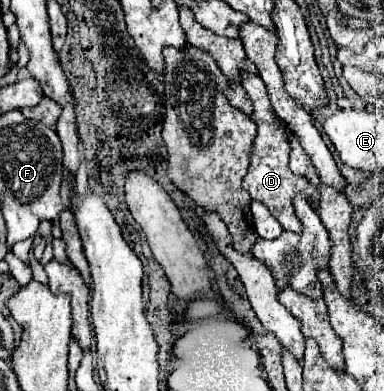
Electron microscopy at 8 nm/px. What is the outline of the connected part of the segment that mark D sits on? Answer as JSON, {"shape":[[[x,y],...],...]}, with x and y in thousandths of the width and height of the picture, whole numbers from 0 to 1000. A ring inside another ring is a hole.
{"shape":[[[628,182],[628,217],[643,233],[659,284],[654,284],[654,304],[669,320],[669,345],[654,376],[654,422],[648,422],[648,442],[633,453],[633,478],[654,494],[659,509],[680,514],[695,524],[695,535],[711,545],[711,555],[737,575],[737,586],[747,591],[768,591],[784,596],[784,570],[763,540],[763,504],[768,494],[784,494],[805,519],[815,519],[831,504],[831,488],[820,478],[810,478],[799,468],[799,458],[784,458],[779,448],[768,448],[753,432],[753,355],[747,355],[747,335],[716,315],[716,289],[701,269],[701,248],[690,233],[690,217],[680,207],[674,192],[654,192],[643,182]]]}

